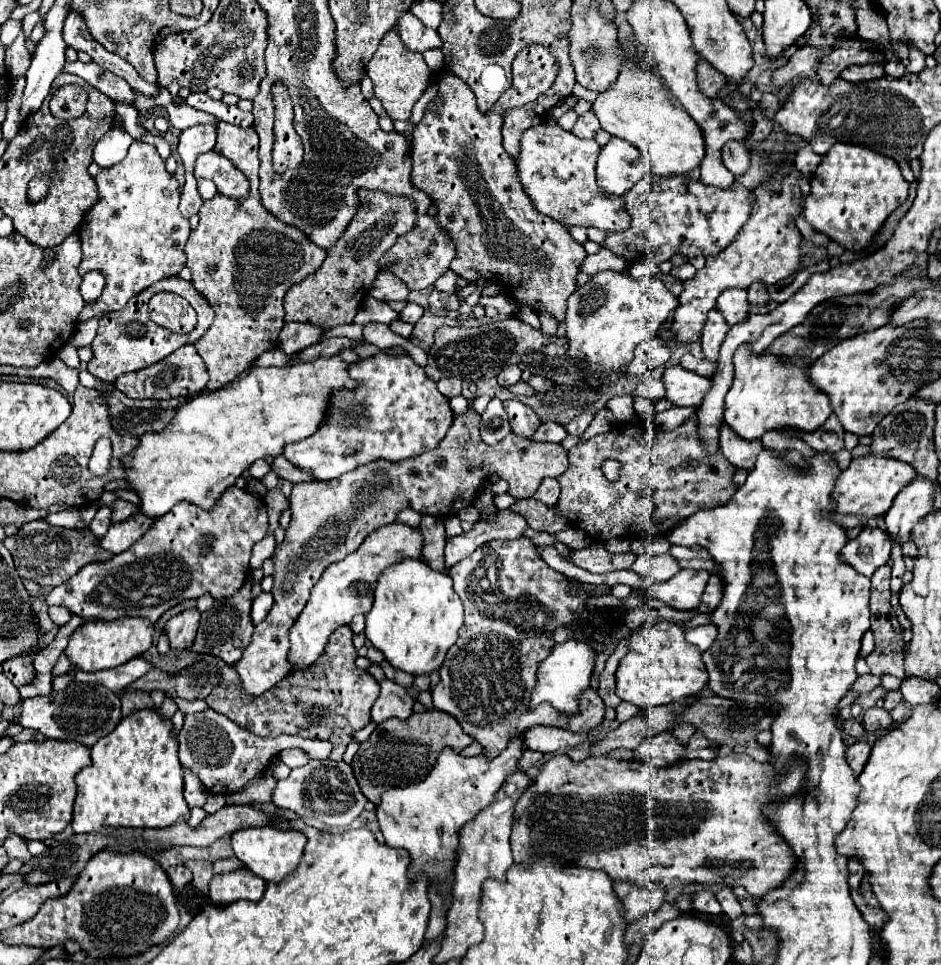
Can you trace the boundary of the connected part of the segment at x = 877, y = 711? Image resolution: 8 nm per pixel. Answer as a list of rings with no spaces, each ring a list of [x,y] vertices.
[[[872,707],[872,709],[866,709],[866,711],[864,711],[862,723],[864,723],[864,729],[866,729],[866,731],[874,733],[874,731],[880,731],[880,729],[890,727],[890,725],[892,725],[892,717],[890,717],[890,713],[888,713],[886,709],[882,709],[882,707]]]

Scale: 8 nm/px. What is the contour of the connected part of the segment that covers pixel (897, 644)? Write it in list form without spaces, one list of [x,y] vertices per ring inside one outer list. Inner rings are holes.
[[[882,565],[872,575],[872,597],[870,597],[870,611],[872,611],[872,631],[876,639],[874,651],[866,657],[866,663],[870,667],[870,673],[874,675],[896,675],[904,677],[904,659],[906,659],[906,643],[902,641],[902,627],[894,615],[894,609],[890,605],[890,565]]]

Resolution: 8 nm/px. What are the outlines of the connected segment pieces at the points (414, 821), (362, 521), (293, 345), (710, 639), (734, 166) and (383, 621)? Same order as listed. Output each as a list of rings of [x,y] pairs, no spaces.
[[[524,733],[512,737],[508,747],[492,759],[484,753],[464,757],[458,751],[454,753],[452,747],[446,747],[440,751],[434,769],[424,781],[406,787],[392,787],[382,793],[382,801],[376,807],[380,831],[384,833],[388,847],[404,847],[410,851],[410,879],[424,871],[432,883],[434,879],[444,879],[450,873],[454,851],[460,843],[462,825],[470,821],[478,809],[484,809],[494,801],[506,777],[518,771],[518,761],[524,751]]]
[[[470,401],[466,413],[454,417],[446,437],[432,451],[404,461],[378,459],[332,481],[294,483],[290,495],[292,521],[286,529],[286,539],[276,545],[276,553],[272,555],[276,561],[274,605],[266,619],[256,625],[242,659],[234,663],[242,689],[248,695],[266,693],[292,671],[286,659],[288,629],[302,613],[310,589],[324,569],[356,551],[372,531],[392,523],[398,511],[412,507],[420,515],[452,517],[474,503],[480,487],[492,475],[510,483],[508,493],[512,497],[528,499],[544,477],[558,477],[570,467],[568,451],[558,443],[540,443],[512,433],[496,445],[486,445],[480,439],[480,419]]]
[[[284,323],[284,329],[278,337],[278,347],[288,355],[298,353],[308,345],[318,343],[324,331],[324,327],[314,323]]]
[[[708,623],[708,625],[700,625],[700,627],[694,627],[694,629],[688,629],[686,631],[686,641],[696,645],[700,651],[706,651],[714,643],[716,635],[718,635],[716,625]]]
[[[730,141],[722,147],[722,161],[734,177],[740,177],[750,167],[750,151],[744,141]]]
[[[402,559],[400,563],[390,565],[378,579],[376,591],[374,591],[374,607],[366,615],[366,637],[374,643],[376,649],[384,653],[384,657],[390,661],[390,665],[412,673],[430,673],[432,669],[438,669],[448,653],[448,649],[454,645],[458,631],[464,623],[464,607],[460,597],[452,589],[450,575],[444,575],[440,571],[434,571],[424,559]]]

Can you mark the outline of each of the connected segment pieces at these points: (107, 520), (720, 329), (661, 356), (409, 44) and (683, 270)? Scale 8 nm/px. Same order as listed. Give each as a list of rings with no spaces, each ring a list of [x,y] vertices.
[[[106,505],[102,511],[98,509],[98,513],[96,513],[94,521],[90,523],[90,529],[94,531],[94,535],[102,537],[102,535],[110,529],[110,525],[112,525],[112,509]]]
[[[712,309],[708,313],[706,325],[702,329],[702,349],[706,353],[708,361],[718,361],[718,351],[720,345],[728,333],[730,325],[726,321],[722,321],[722,313],[718,313],[718,309]]]
[[[660,337],[648,339],[640,343],[634,351],[634,359],[628,365],[628,375],[644,375],[660,365],[664,365],[672,355],[672,349],[668,349],[668,343],[664,343]]]
[[[410,11],[400,13],[394,29],[398,31],[398,37],[402,39],[404,47],[410,49],[410,51],[422,53],[426,49],[432,49],[432,47],[440,47],[442,45],[440,37],[438,37],[438,31],[424,27]]]
[[[686,261],[686,263],[682,263],[680,267],[674,267],[674,269],[670,271],[670,275],[672,275],[672,277],[678,277],[678,279],[682,279],[682,281],[686,281],[686,279],[694,277],[694,273],[696,273],[696,269],[694,269],[694,265],[690,265],[688,261]]]

